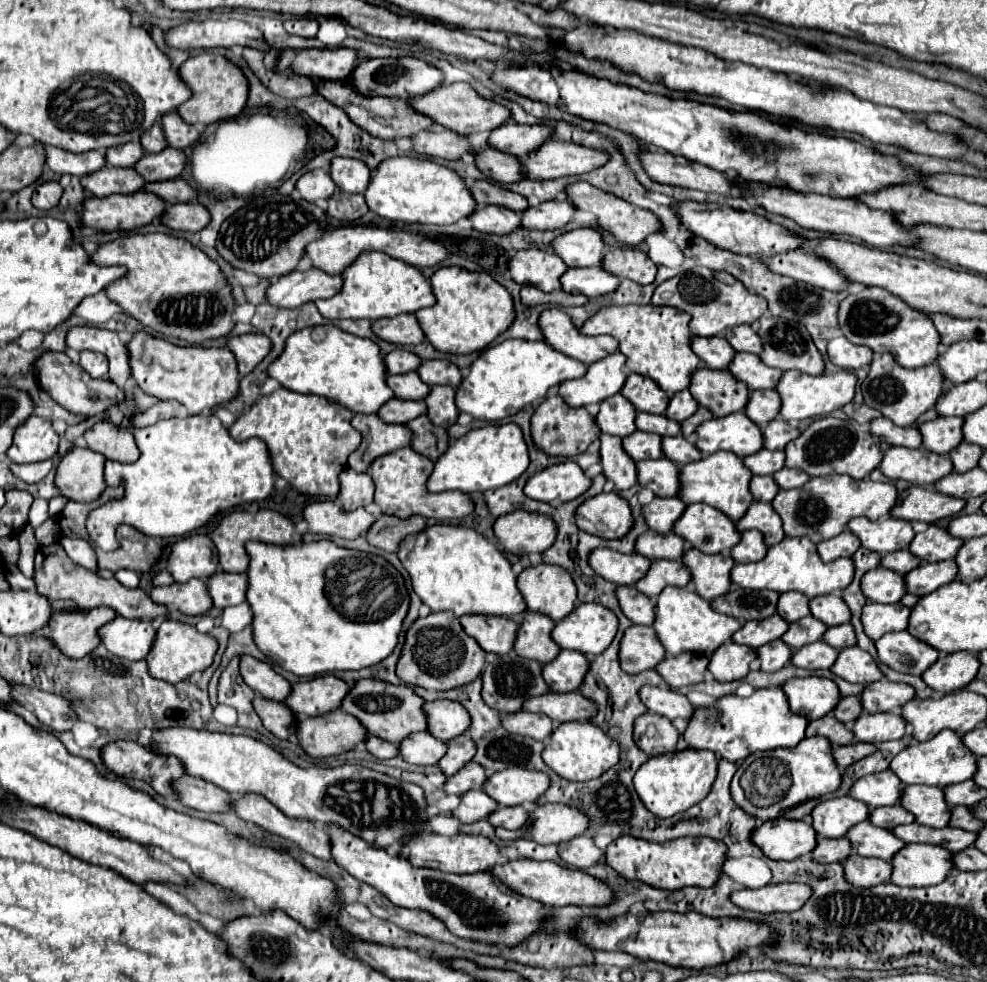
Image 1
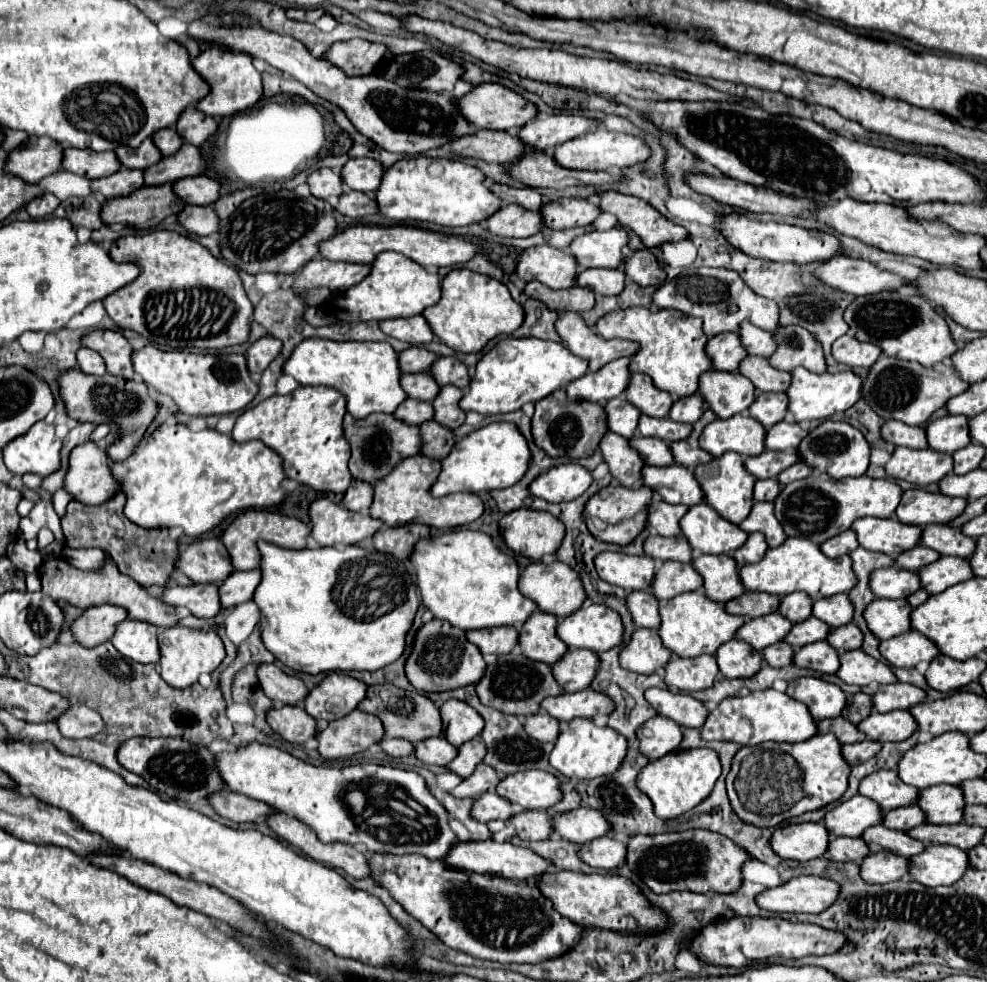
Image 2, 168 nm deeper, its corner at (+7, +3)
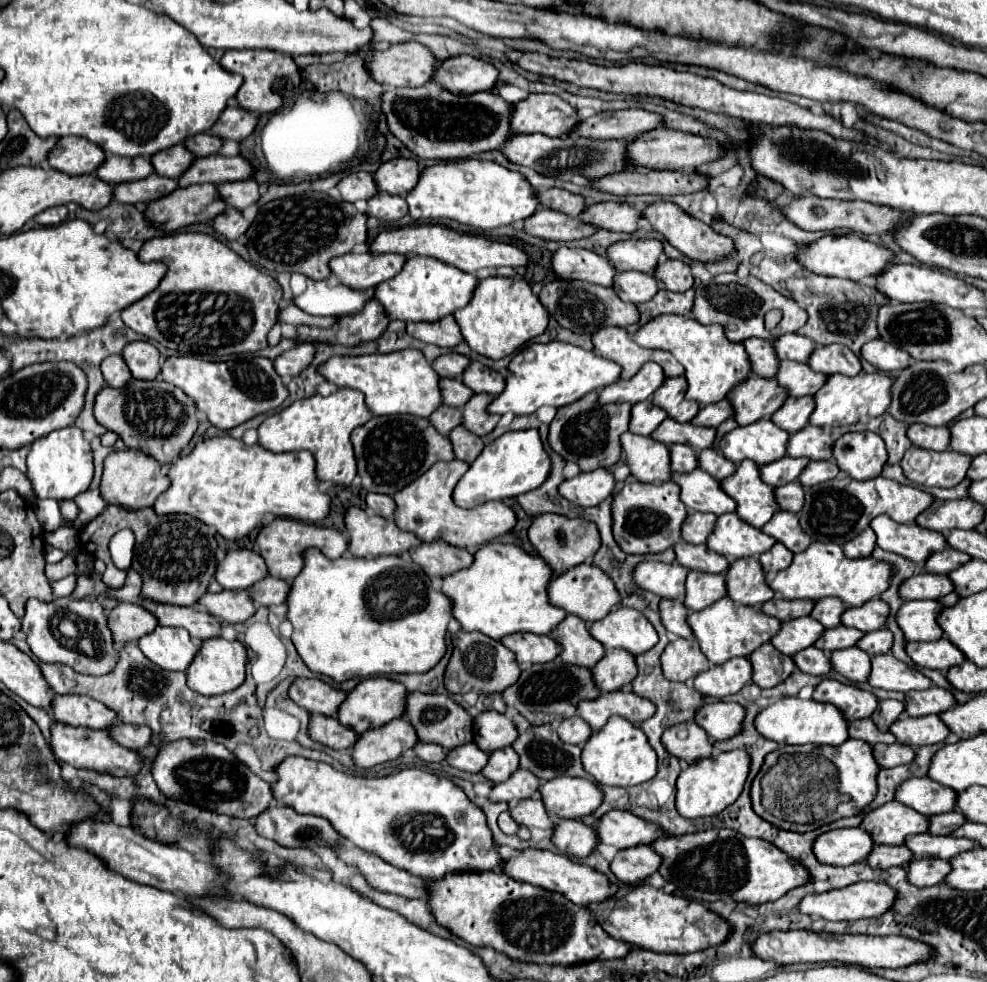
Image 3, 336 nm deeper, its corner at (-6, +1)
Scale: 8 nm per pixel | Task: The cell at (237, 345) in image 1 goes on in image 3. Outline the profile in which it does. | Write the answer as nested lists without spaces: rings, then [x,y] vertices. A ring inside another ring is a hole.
[[[299,344],[299,346],[283,352],[275,360],[275,370],[283,380],[291,380],[291,378],[299,376],[313,362],[313,356],[315,356],[313,344]]]

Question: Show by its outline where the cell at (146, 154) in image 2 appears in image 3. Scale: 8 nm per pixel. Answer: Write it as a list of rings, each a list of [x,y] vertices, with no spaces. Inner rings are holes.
[[[183,144],[169,148],[167,152],[157,152],[155,158],[151,158],[155,172],[159,176],[167,176],[167,178],[175,178],[175,180],[191,166],[191,160],[195,160],[195,154],[187,152],[187,148]]]

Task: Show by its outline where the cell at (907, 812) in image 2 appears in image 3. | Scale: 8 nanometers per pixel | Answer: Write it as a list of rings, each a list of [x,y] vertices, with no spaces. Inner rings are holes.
[[[957,810],[957,812],[945,812],[945,814],[937,814],[929,818],[929,832],[931,834],[939,834],[939,836],[951,836],[951,832],[959,826],[963,826],[967,822],[967,818]]]

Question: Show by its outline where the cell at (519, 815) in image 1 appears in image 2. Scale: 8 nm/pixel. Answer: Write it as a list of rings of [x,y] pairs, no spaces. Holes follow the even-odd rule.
[[[522,810],[508,822],[514,824],[516,836],[520,840],[544,840],[552,834],[550,816],[544,810]]]

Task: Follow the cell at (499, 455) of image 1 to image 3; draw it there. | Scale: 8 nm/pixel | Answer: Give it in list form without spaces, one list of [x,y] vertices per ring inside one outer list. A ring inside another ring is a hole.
[[[537,430],[507,432],[495,442],[485,446],[481,456],[471,464],[469,472],[459,480],[453,498],[455,504],[461,508],[475,508],[491,500],[515,498],[519,494],[539,488],[547,480],[549,472],[551,472],[551,458],[543,448]]]

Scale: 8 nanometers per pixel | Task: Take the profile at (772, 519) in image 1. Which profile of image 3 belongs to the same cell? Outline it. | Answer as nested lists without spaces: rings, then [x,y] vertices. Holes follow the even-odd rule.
[[[777,512],[771,522],[767,522],[763,526],[763,532],[767,532],[769,536],[777,538],[781,544],[785,544],[791,552],[803,552],[813,540],[811,536],[807,536],[807,532],[803,532],[803,528],[799,528],[799,518],[793,512]]]

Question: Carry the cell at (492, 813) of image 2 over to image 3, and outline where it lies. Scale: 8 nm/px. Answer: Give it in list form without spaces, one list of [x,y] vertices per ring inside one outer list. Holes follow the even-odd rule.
[[[539,796],[521,800],[515,808],[511,808],[511,816],[517,824],[523,824],[527,828],[541,828],[541,830],[553,830],[555,822],[547,816],[545,804]]]

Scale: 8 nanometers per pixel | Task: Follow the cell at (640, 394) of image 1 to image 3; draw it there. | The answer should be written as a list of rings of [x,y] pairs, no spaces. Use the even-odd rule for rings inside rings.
[[[683,376],[667,378],[663,388],[659,388],[659,392],[655,392],[651,402],[655,402],[659,408],[663,408],[673,420],[691,422],[699,414],[701,406],[695,404],[693,400],[687,400],[685,392],[687,392],[687,380]]]

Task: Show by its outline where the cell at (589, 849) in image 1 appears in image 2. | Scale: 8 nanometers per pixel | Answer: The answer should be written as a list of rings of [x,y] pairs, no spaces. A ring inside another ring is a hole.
[[[596,838],[594,842],[586,842],[578,850],[578,858],[588,866],[610,870],[624,864],[626,844],[616,842],[612,838]]]

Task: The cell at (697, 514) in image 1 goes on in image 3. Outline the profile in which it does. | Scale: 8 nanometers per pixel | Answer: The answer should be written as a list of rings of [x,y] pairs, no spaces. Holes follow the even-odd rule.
[[[723,514],[717,518],[707,548],[733,560],[745,556],[761,556],[763,552],[771,550],[773,544],[777,544],[775,538],[743,522],[737,514]]]

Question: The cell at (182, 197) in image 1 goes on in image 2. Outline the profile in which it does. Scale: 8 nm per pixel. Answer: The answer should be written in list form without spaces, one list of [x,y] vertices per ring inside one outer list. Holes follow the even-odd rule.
[[[190,176],[172,182],[174,194],[186,204],[210,204],[220,196],[220,182],[208,176]]]

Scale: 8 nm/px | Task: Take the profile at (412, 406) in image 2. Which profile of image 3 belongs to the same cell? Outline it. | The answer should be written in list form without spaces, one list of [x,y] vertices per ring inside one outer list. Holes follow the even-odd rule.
[[[441,406],[431,414],[431,424],[437,428],[441,434],[449,434],[453,428],[457,428],[463,422],[463,412],[461,408],[451,408],[451,406]]]

